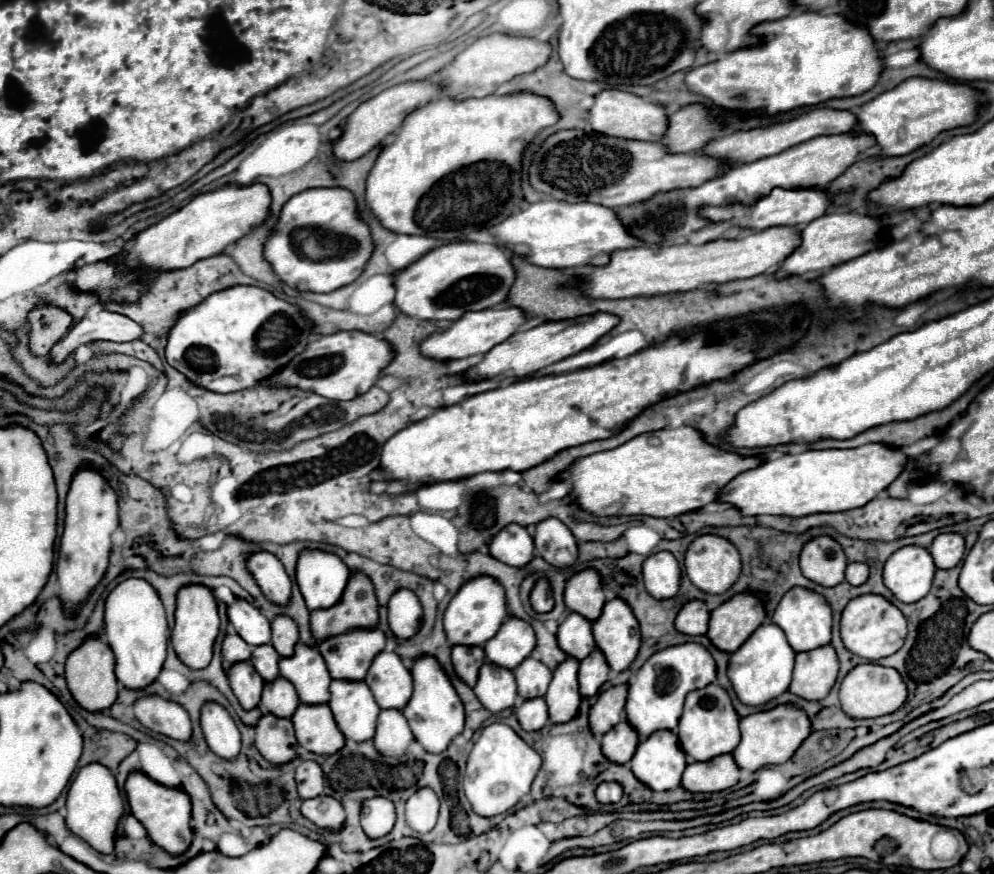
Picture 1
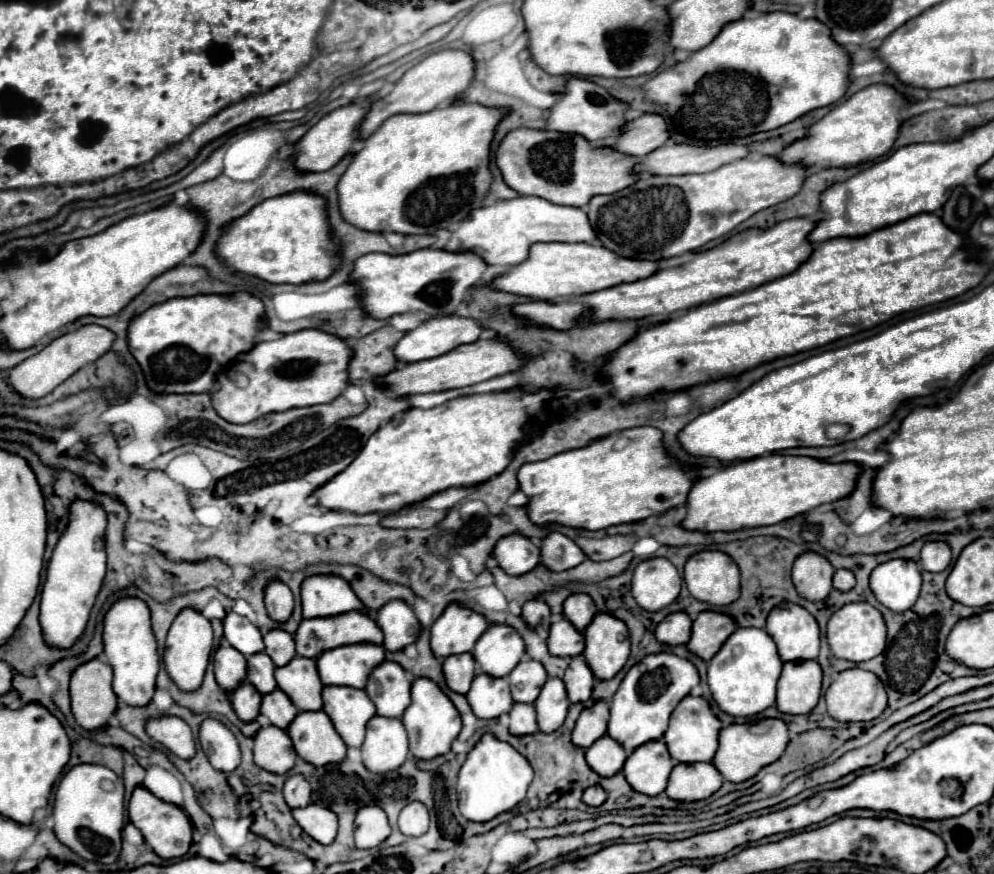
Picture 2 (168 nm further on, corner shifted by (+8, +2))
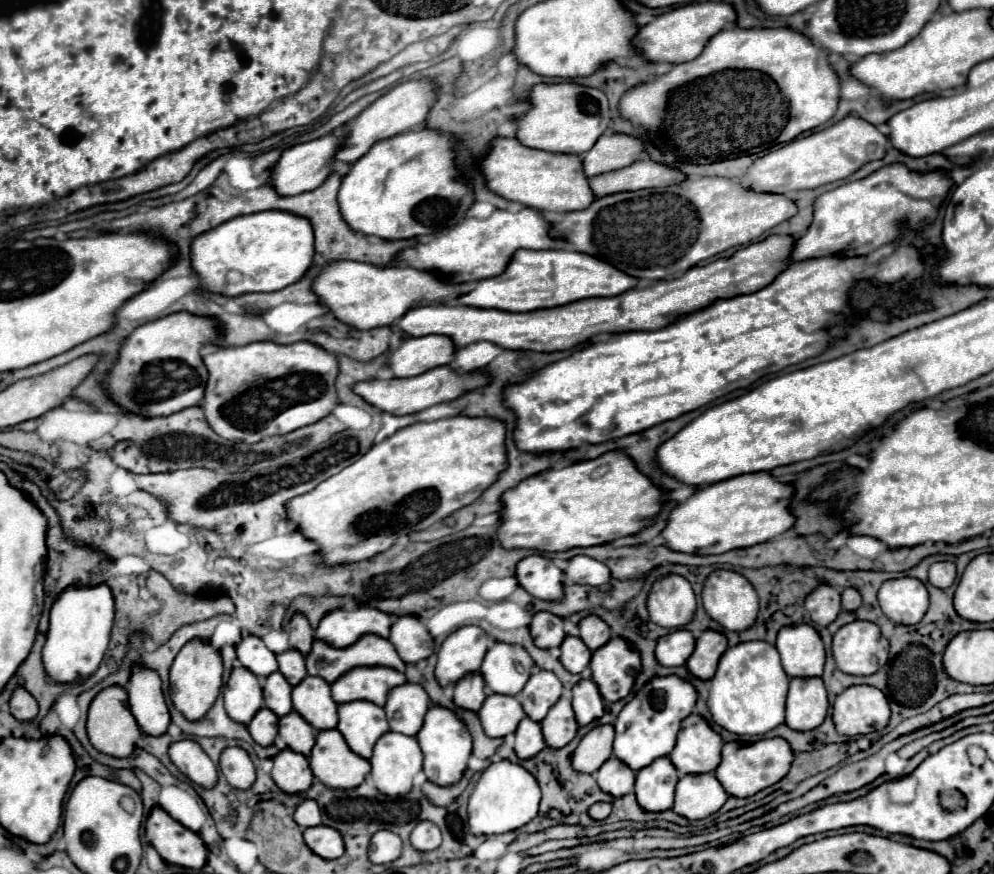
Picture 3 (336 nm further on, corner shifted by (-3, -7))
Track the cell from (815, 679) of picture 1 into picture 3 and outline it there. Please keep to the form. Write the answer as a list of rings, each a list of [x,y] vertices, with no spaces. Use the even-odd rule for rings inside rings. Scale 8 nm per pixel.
[[[791,679],[785,723],[795,731],[809,731],[823,723],[829,709],[823,679]]]

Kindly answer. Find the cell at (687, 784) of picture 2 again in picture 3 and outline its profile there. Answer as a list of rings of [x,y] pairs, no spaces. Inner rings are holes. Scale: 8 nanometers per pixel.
[[[715,773],[685,775],[675,789],[673,811],[687,819],[705,819],[719,811],[727,799],[729,795],[717,781]]]

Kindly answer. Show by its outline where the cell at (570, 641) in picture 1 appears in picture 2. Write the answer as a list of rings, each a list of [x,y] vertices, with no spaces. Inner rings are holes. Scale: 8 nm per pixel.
[[[556,620],[550,626],[548,650],[552,656],[578,656],[584,652],[584,636],[568,620]]]

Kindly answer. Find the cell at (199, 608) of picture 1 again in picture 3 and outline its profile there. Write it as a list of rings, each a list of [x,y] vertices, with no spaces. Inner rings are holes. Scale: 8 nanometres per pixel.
[[[191,639],[189,643],[185,643],[185,647],[181,647],[181,651],[177,653],[169,675],[169,695],[175,707],[191,721],[201,719],[215,703],[221,685],[223,685],[223,663],[219,649],[215,649],[211,643],[205,643],[205,639]]]

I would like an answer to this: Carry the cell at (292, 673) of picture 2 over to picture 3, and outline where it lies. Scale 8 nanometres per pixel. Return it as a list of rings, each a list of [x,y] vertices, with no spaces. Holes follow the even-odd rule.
[[[307,675],[299,685],[295,685],[293,709],[317,731],[337,727],[337,703],[333,703],[325,679]]]

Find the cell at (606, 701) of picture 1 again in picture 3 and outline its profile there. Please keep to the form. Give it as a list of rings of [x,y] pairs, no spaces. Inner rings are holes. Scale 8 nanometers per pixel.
[[[613,725],[593,727],[573,753],[573,767],[581,773],[597,771],[613,755]]]

